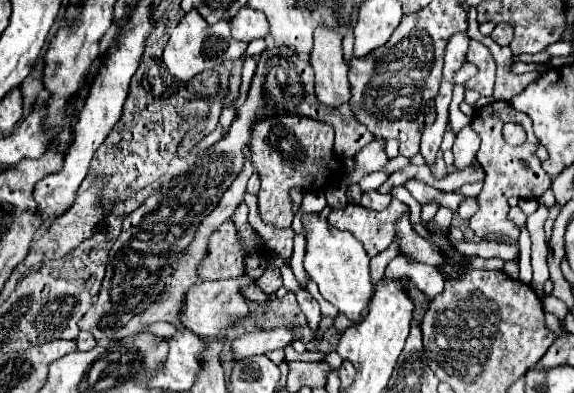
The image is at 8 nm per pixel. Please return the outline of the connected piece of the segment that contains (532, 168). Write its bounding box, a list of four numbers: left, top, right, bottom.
[469,101,551,241]

